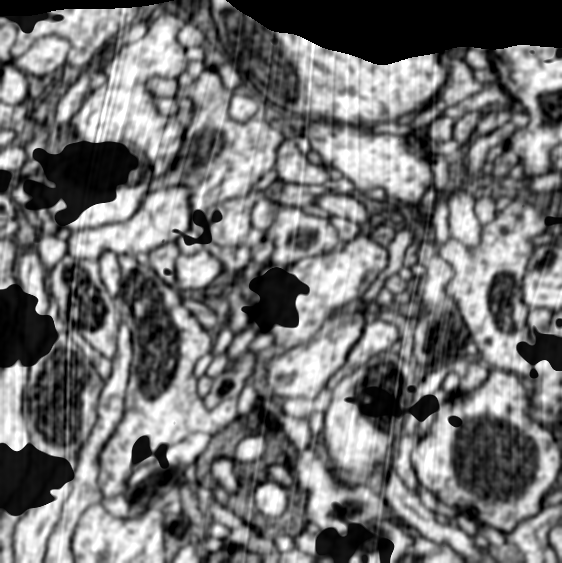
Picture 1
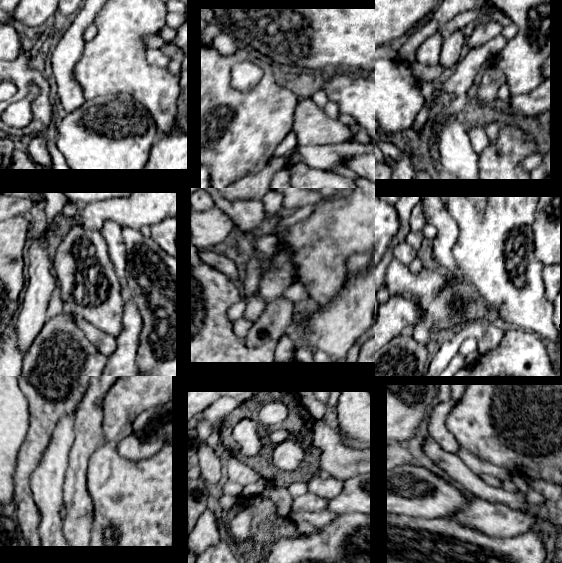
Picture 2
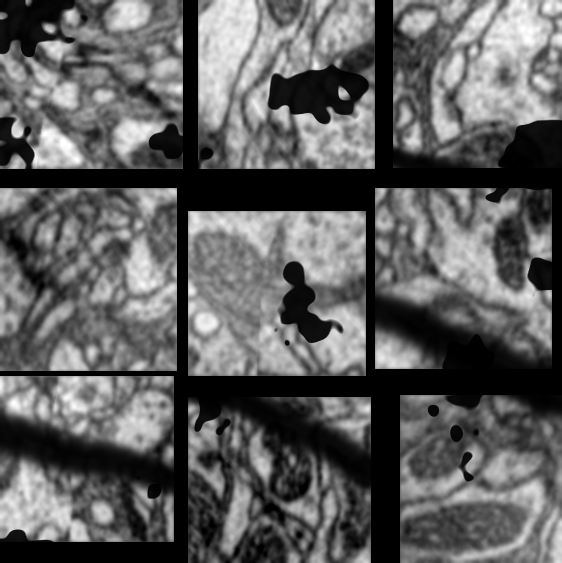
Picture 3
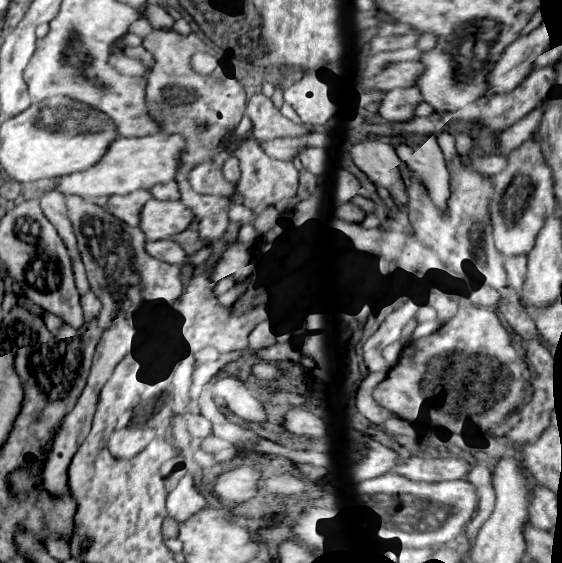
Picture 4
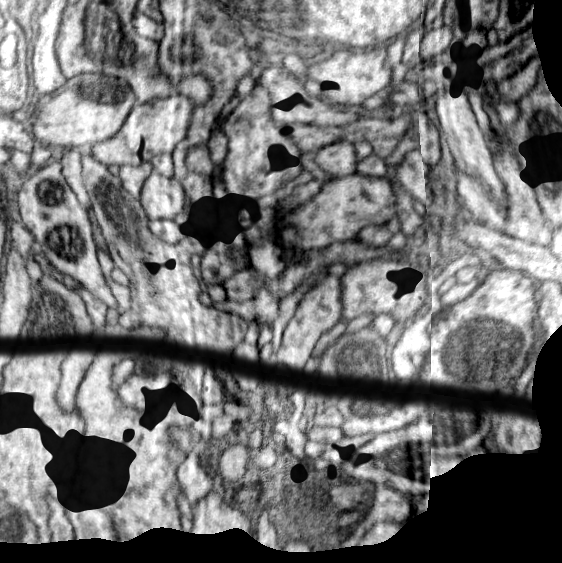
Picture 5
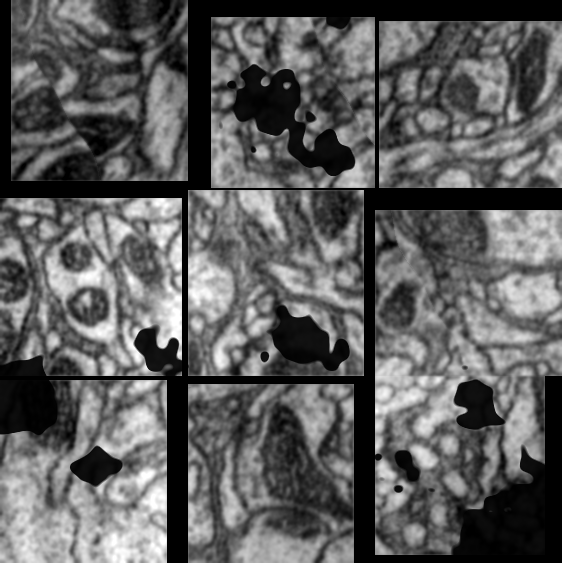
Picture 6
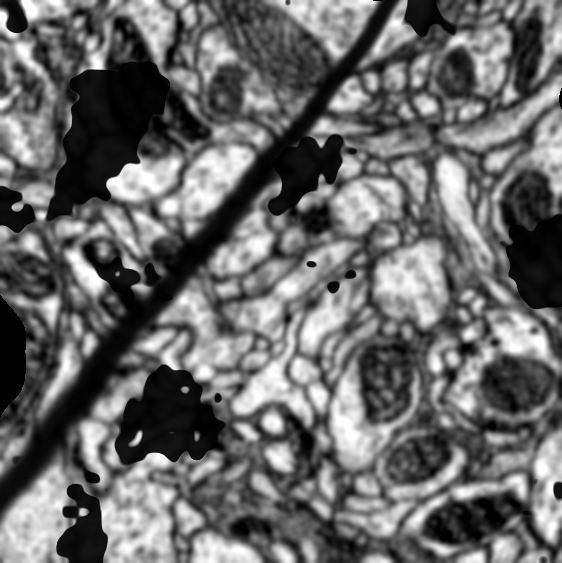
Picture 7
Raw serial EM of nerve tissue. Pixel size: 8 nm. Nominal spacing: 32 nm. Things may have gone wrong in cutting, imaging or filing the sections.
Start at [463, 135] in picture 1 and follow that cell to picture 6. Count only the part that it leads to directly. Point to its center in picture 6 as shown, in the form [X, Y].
[429, 86]

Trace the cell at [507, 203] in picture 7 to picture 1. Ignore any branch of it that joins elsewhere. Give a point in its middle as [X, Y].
[547, 279]

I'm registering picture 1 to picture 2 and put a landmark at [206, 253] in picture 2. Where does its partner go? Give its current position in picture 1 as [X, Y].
[187, 298]

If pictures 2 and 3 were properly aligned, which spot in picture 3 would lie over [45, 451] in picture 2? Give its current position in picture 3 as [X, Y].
[263, 69]

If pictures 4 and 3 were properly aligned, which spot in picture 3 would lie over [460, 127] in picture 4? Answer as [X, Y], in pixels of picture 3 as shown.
[106, 336]

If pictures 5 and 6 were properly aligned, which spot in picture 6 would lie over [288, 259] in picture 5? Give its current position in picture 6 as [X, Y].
[336, 123]

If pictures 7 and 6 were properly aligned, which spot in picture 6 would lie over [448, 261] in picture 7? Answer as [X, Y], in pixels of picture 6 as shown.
[243, 257]

